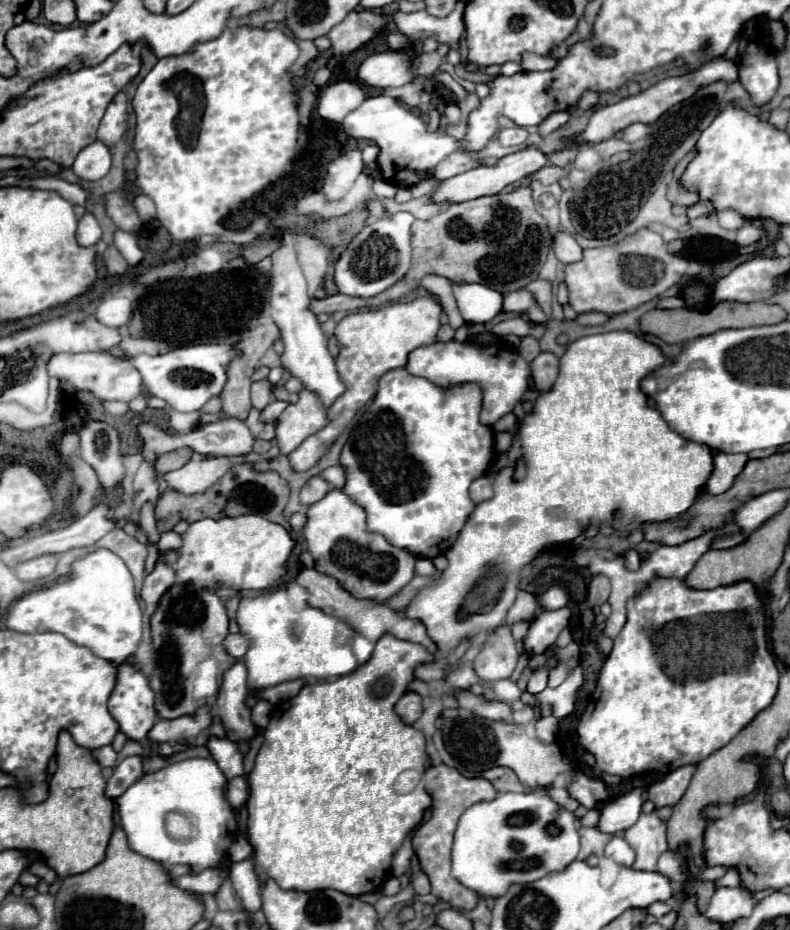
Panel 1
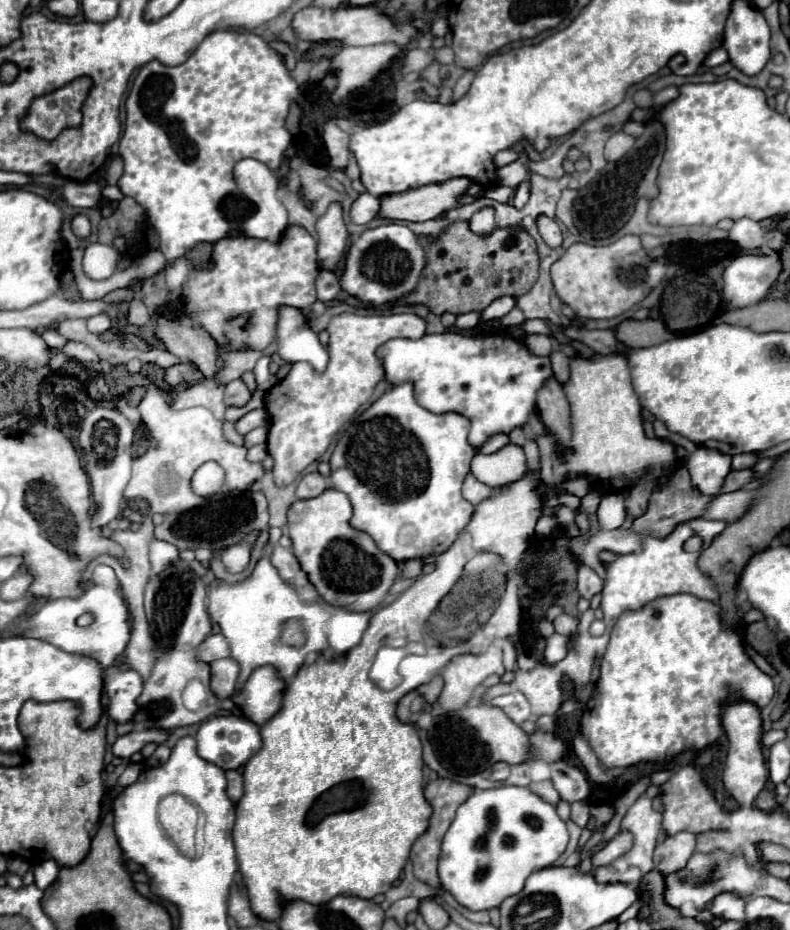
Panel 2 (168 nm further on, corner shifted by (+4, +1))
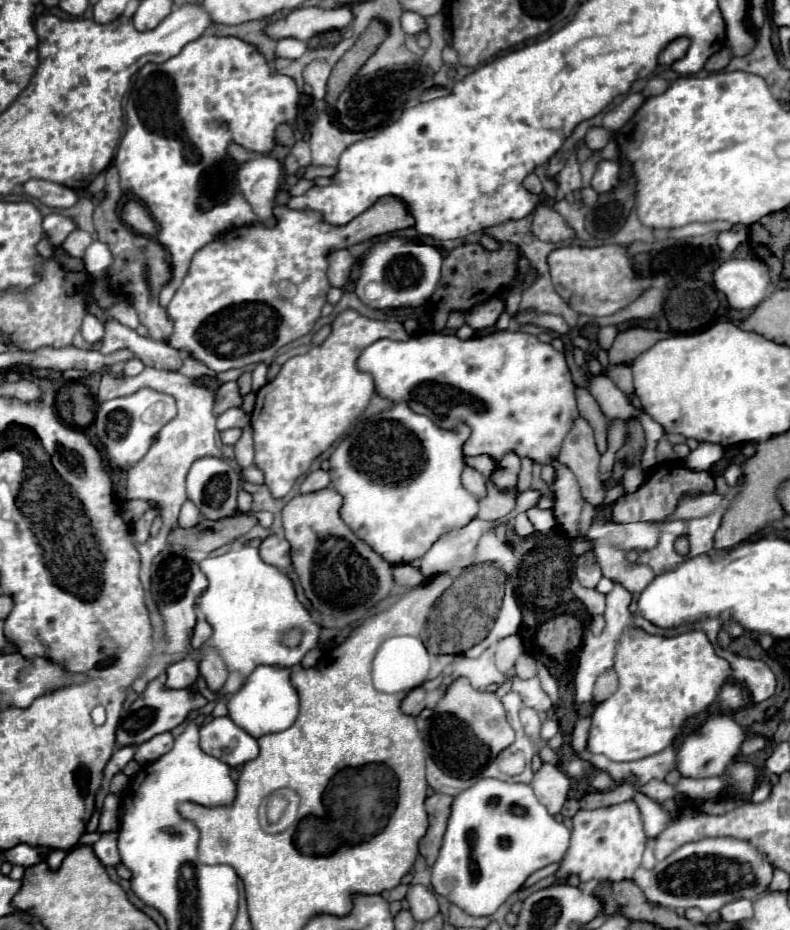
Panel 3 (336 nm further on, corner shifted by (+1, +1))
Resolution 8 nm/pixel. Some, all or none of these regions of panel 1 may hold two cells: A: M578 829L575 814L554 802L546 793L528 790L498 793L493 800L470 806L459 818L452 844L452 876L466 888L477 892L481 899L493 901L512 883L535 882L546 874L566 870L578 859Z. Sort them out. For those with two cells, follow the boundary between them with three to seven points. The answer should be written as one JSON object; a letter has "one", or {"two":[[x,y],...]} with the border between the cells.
{"A":"one"}

